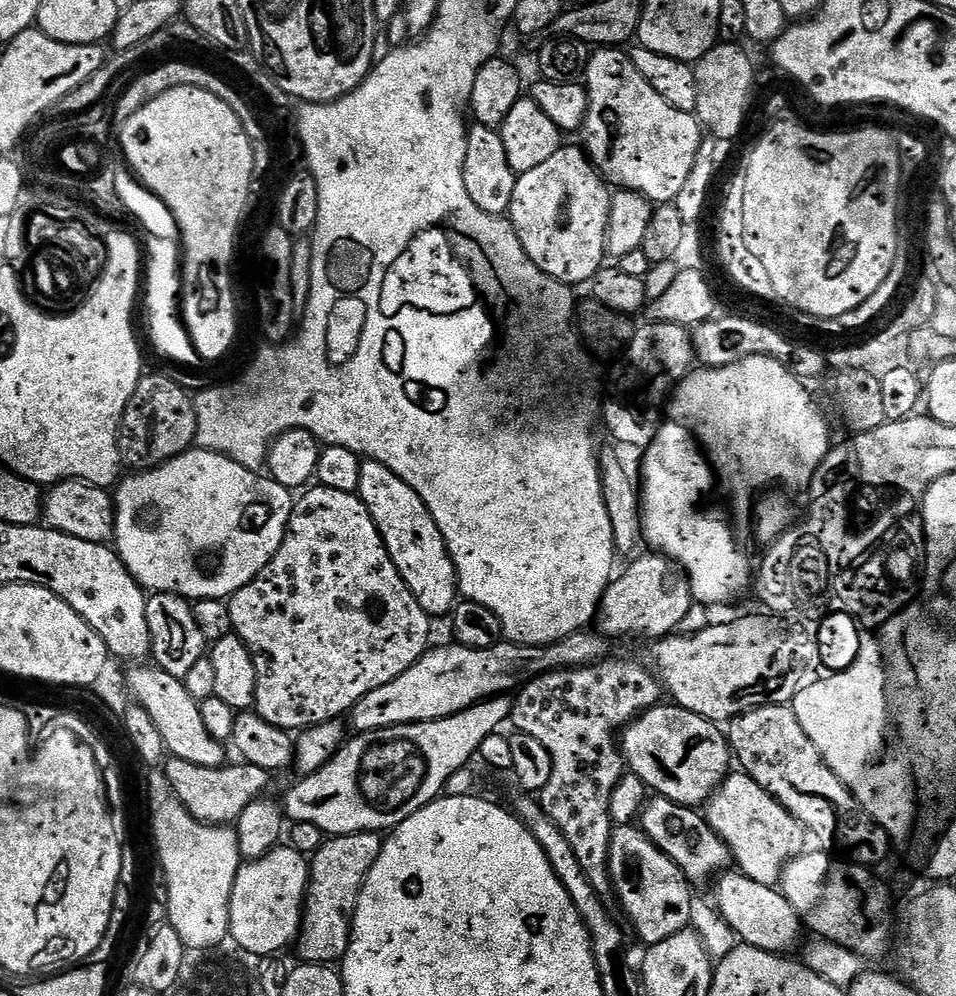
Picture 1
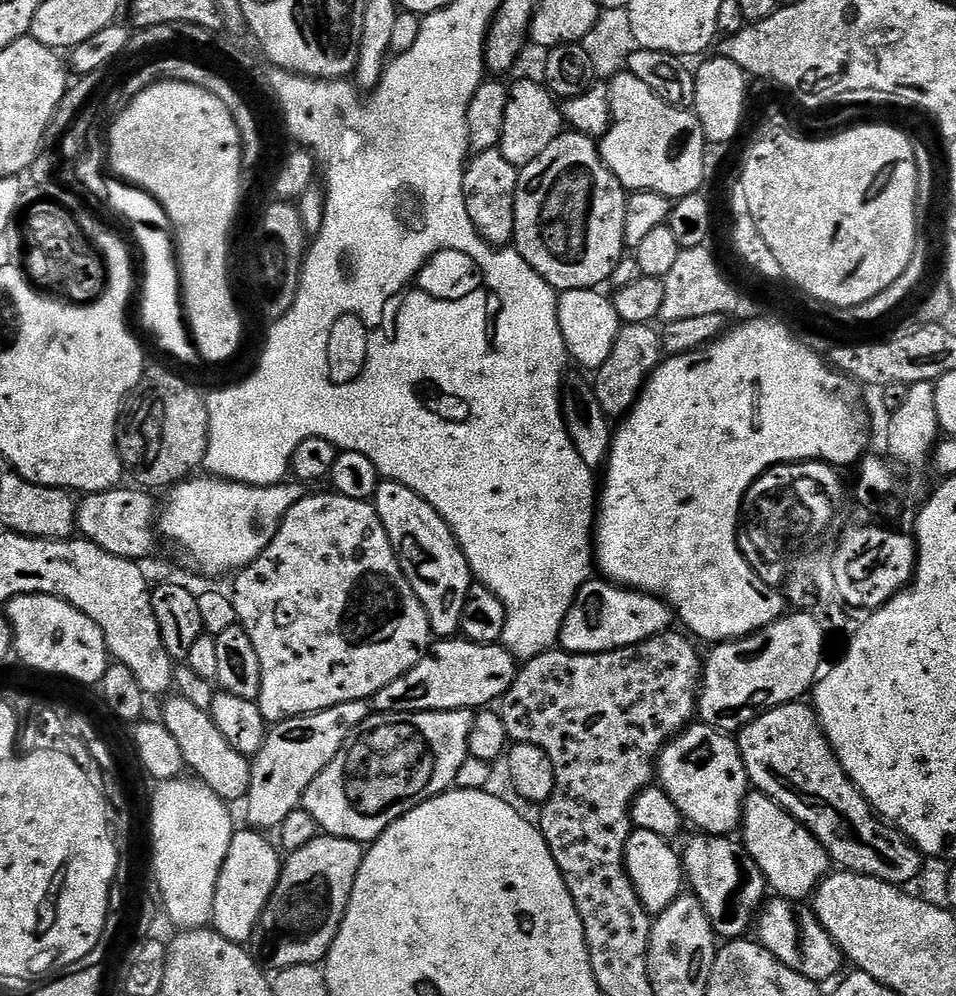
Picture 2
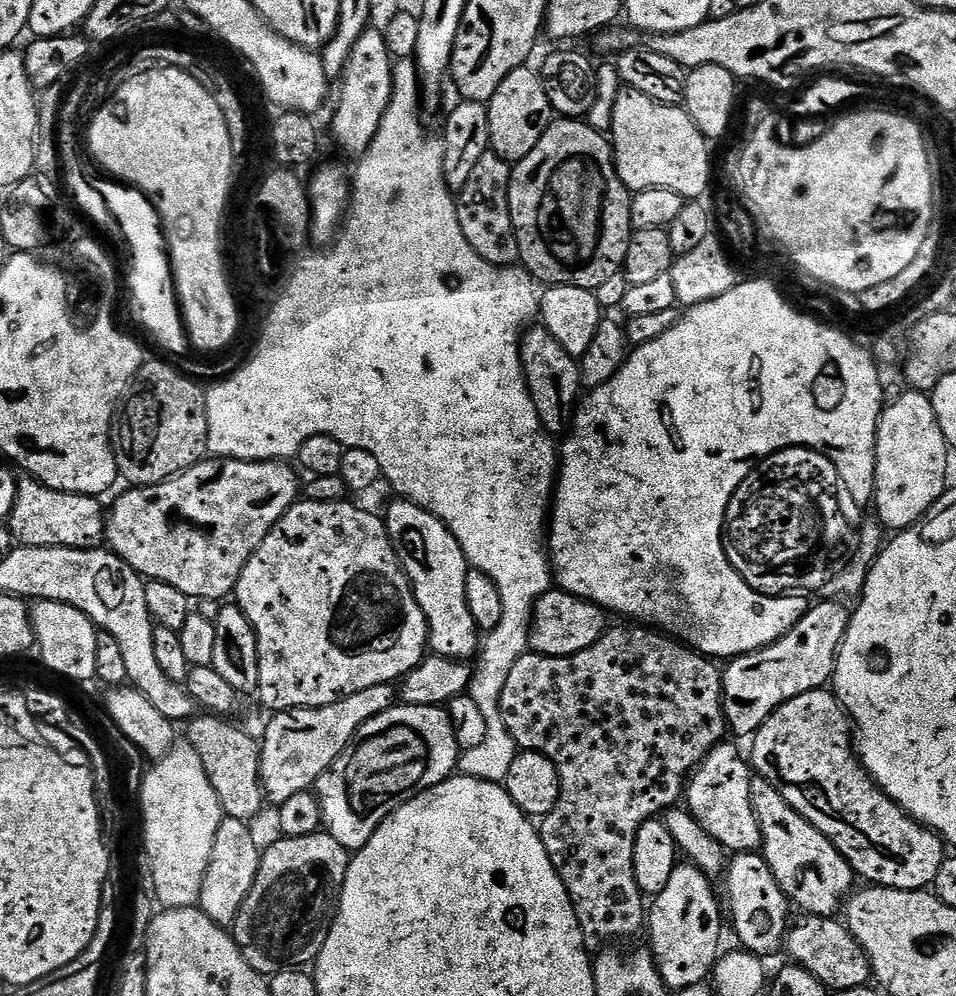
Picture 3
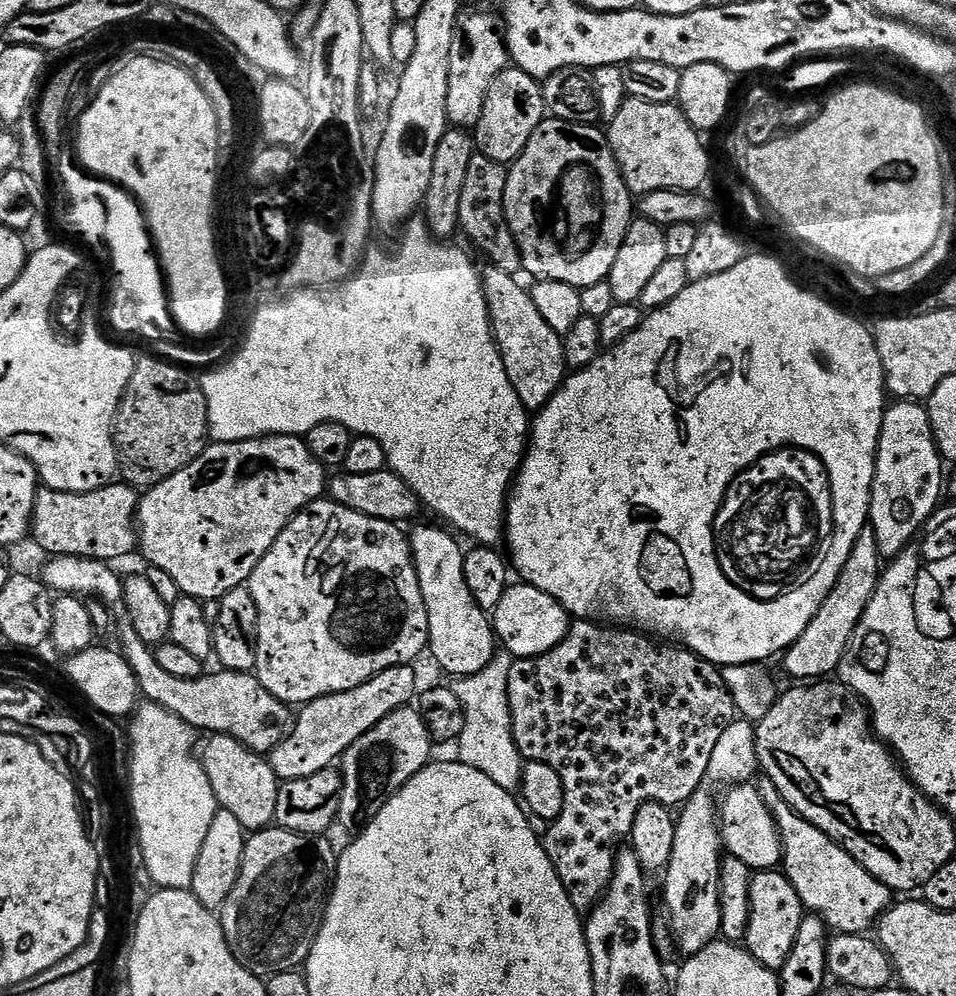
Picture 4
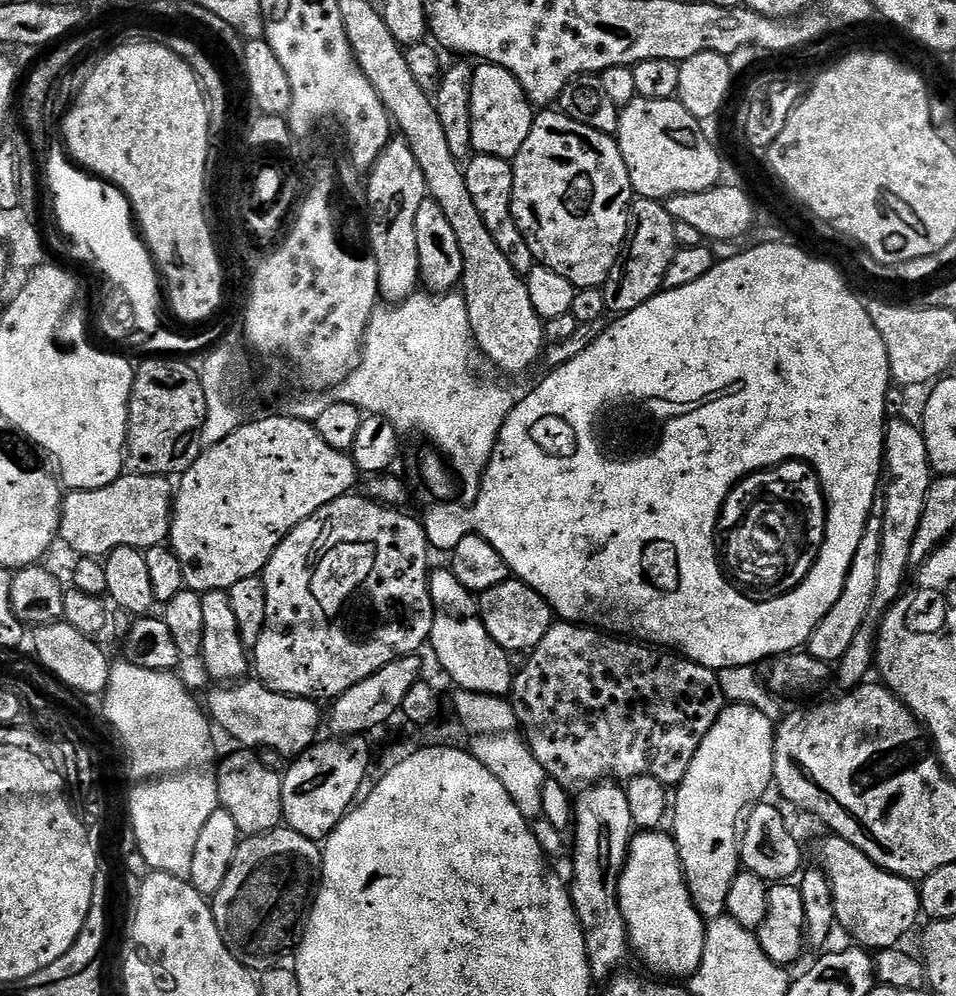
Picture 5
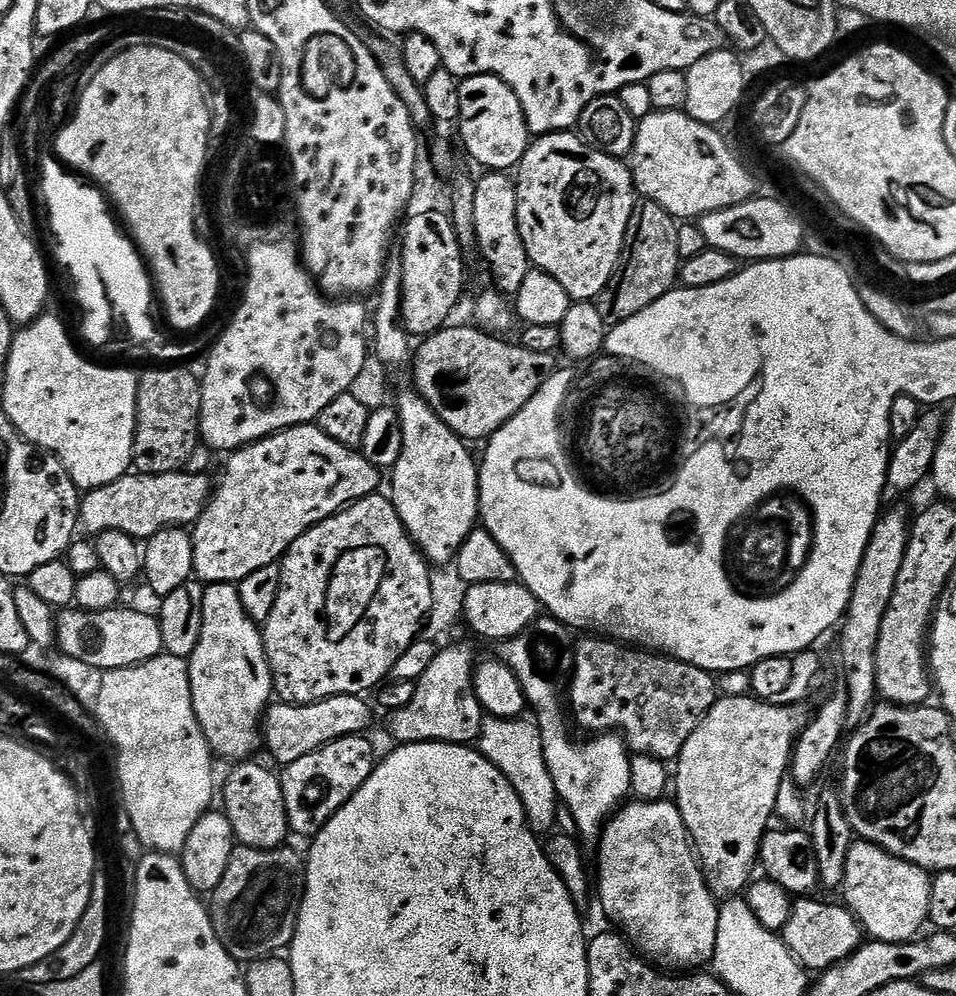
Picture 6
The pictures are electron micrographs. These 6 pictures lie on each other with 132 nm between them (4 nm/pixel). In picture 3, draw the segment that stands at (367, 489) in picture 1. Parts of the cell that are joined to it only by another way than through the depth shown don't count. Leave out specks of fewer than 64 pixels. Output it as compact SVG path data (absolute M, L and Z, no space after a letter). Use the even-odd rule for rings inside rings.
M396 498L388 508L386 523L400 567L408 575L418 606L422 606L422 614L428 619L428 648L437 656L471 661L481 647L482 633L470 614L470 606L466 606L466 574L470 565L462 546L458 546L447 524L413 500Z

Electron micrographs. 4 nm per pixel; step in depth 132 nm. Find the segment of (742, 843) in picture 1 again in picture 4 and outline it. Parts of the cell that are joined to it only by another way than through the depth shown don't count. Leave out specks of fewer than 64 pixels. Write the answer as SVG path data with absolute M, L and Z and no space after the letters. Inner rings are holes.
M761 775L755 781L754 786L760 792L762 802L766 802L770 814L776 820L780 841L784 844L782 871L794 886L794 890L800 901L804 903L805 909L809 913L819 916L833 933L846 936L858 936L867 933L868 927L871 924L873 927L893 903L894 893L892 889L887 888L882 882L878 882L878 878L871 876L845 848L841 848L829 836L822 834L822 830L818 830L810 822L803 820L786 802L786 798L782 798L778 786L774 786L774 782L769 776Z

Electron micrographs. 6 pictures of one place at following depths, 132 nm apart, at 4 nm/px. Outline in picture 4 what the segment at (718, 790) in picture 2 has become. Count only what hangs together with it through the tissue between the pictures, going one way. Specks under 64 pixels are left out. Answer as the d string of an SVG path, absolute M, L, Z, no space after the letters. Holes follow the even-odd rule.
M740 782L729 787L724 796L724 805L718 808L718 831L727 855L746 862L753 870L772 870L781 863L784 844L776 820L770 814L766 802L762 802L760 792L748 782Z

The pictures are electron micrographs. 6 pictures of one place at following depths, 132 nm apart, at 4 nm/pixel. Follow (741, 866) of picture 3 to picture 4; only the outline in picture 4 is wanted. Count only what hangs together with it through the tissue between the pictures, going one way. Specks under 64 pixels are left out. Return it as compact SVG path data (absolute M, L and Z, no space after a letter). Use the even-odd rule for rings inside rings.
M760 870L750 882L750 922L746 947L762 966L773 970L783 968L788 949L798 938L798 926L804 921L806 909L798 898L794 886L780 870Z

